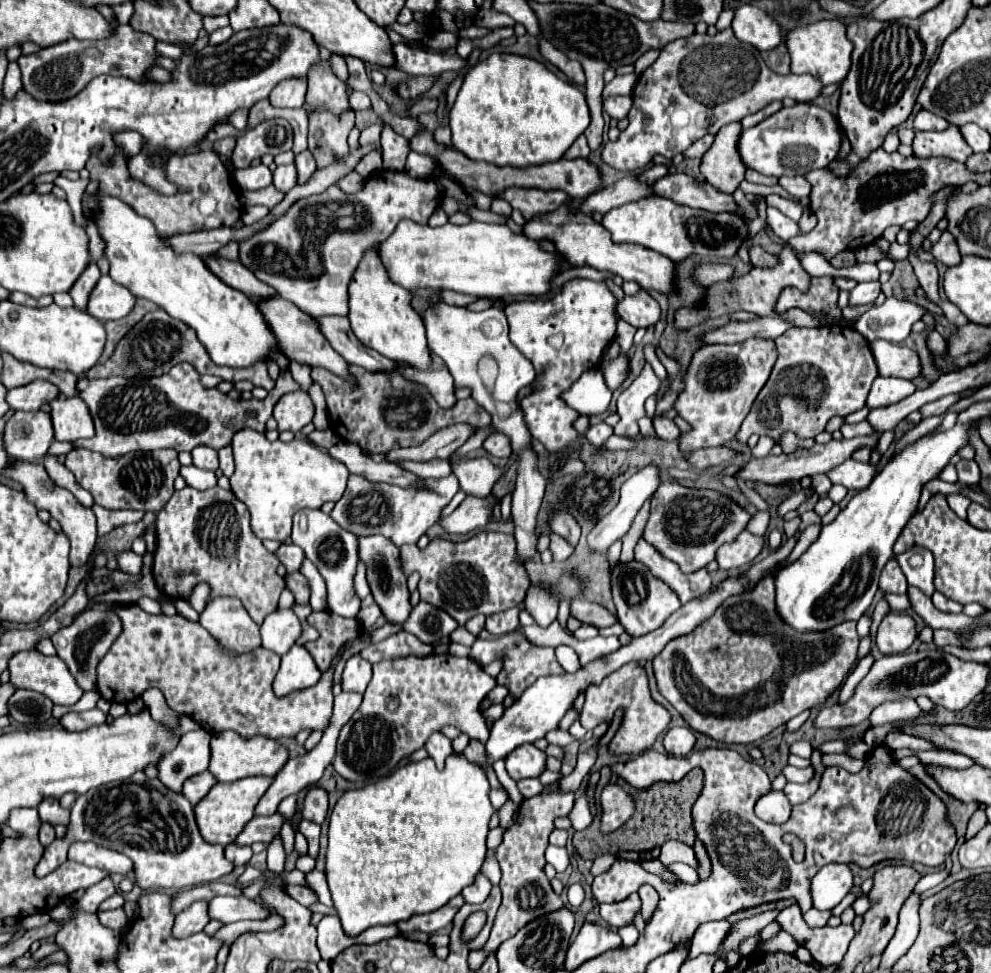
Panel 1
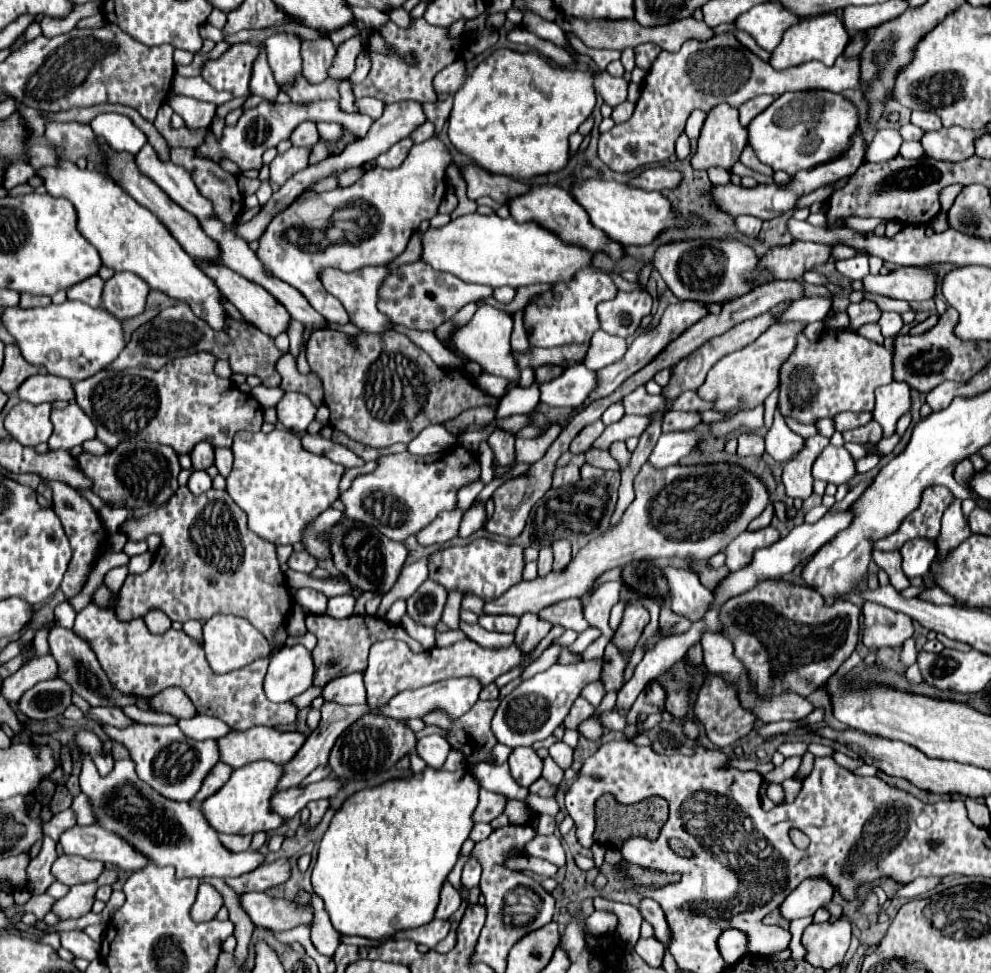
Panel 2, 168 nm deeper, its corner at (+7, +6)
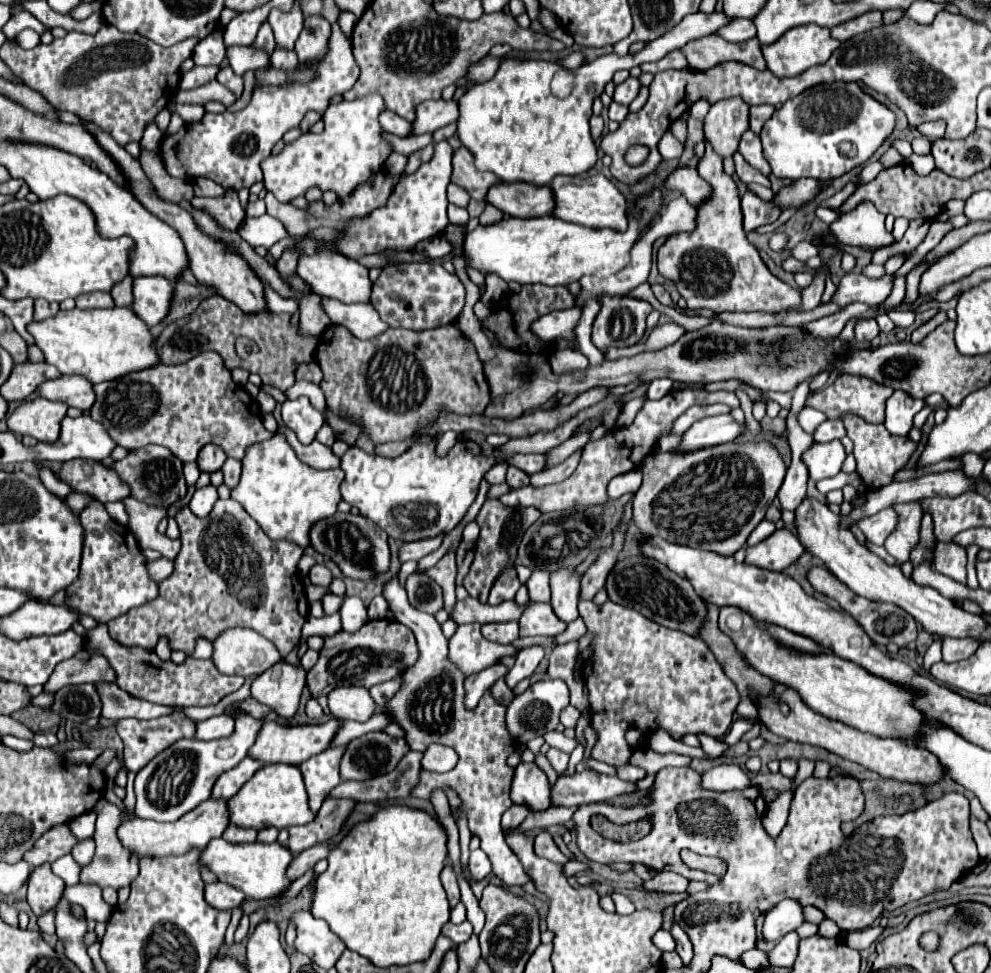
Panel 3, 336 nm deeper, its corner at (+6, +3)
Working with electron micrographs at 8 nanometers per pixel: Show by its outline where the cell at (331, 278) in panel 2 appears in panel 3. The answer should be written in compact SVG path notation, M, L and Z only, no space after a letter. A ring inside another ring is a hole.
M316 253L316 255L302 255L298 261L298 275L316 289L318 295L334 297L342 303L368 303L372 281L368 277L368 267L360 265L358 261L350 261L342 255L334 253Z

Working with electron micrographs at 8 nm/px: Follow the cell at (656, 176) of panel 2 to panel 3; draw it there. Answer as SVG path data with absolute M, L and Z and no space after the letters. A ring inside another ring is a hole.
M694 167L674 169L662 187L668 191L680 191L680 195L684 195L690 205L700 205L710 195L710 185L698 175Z

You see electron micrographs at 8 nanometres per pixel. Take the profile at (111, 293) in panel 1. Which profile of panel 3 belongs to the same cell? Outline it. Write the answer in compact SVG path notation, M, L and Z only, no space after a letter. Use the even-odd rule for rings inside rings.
M136 277L132 281L132 311L138 313L146 325L160 323L168 313L172 289L174 283L166 281L164 277Z

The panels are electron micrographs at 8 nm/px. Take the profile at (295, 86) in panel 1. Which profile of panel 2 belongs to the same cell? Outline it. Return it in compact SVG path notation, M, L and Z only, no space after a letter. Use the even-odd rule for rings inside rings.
M277 32L265 40L269 66L277 84L289 84L297 74L301 74L301 40L297 34Z

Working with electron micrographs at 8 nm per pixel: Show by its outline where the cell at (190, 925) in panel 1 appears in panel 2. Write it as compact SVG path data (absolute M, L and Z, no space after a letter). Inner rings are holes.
M201 882L199 892L197 892L197 900L195 900L193 908L191 908L191 918L195 922L213 920L221 906L223 906L223 896L211 884Z

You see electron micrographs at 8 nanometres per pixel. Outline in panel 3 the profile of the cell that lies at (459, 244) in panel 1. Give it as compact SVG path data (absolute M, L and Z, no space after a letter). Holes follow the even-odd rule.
M654 191L642 197L638 205L630 209L630 225L624 233L618 233L612 229L586 229L576 223L562 221L558 217L536 217L536 219L510 217L510 219L502 219L492 225L478 225L474 231L470 231L464 237L466 265L480 271L482 275L496 275L506 283L516 281L520 285L526 285L526 283L542 283L542 285L552 285L552 287L568 285L568 283L580 281L584 275L598 275L600 279L604 279L620 271L622 267L626 267L626 263L630 261L630 249L636 243L640 229L646 227L654 219L654 215L660 213L660 209L662 209L660 191Z

